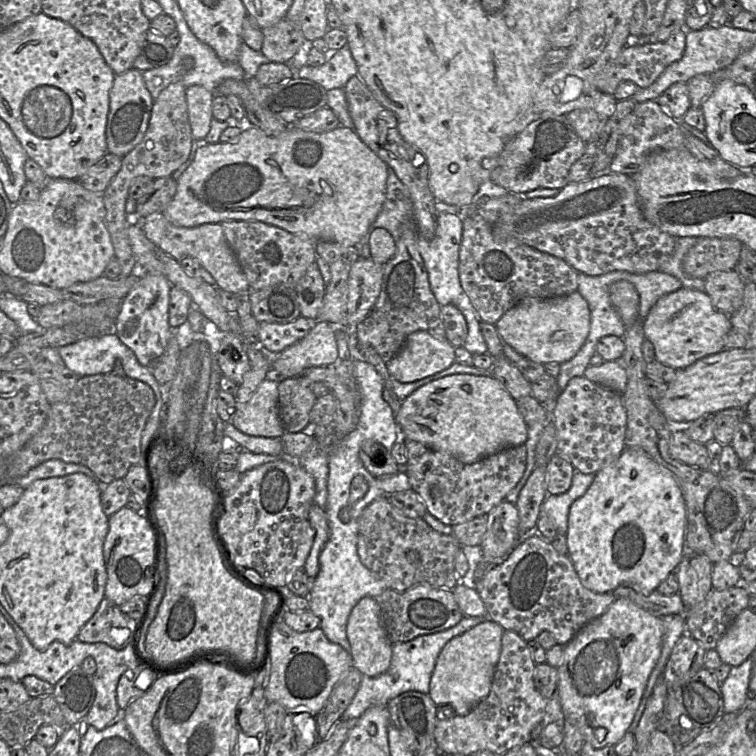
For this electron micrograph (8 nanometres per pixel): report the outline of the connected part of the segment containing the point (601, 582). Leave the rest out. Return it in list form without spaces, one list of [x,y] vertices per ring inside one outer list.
[[[625,448],[616,459],[595,474],[594,481],[586,493],[572,503],[569,510],[568,529],[566,533],[568,556],[572,561],[576,573],[583,586],[595,593],[602,594],[613,592],[622,583],[633,583],[638,585],[642,592],[653,592],[657,590],[660,583],[663,582],[668,575],[676,571],[683,558],[686,521],[686,504],[681,489],[672,476],[671,472],[654,461],[642,449]]]

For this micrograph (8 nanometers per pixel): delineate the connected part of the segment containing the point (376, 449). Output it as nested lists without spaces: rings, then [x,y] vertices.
[[[363,442],[359,457],[365,469],[376,478],[394,475],[400,471],[391,452],[378,442]]]

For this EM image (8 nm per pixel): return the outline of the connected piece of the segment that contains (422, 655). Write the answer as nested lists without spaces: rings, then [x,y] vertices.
[[[488,615],[484,617],[464,616],[458,624],[445,631],[421,635],[407,642],[392,644],[392,656],[388,670],[376,677],[362,675],[360,686],[340,720],[356,721],[368,708],[387,705],[391,699],[405,692],[416,691],[428,694],[437,657],[446,643],[485,620],[490,620]]]

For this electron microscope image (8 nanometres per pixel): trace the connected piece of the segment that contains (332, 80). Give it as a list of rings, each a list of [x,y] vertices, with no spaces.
[[[348,45],[336,52],[331,52],[326,62],[321,66],[303,64],[300,59],[286,63],[293,70],[293,75],[312,80],[324,89],[344,88],[353,76],[358,75],[357,64]]]

